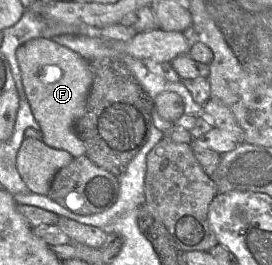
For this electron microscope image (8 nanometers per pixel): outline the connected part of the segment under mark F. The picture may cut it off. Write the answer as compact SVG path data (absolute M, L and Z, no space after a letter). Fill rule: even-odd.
M44 37L31 39L31 40L27 41L26 43L22 44L21 46L19 46L16 51L16 56L17 56L20 68L21 68L22 82L23 82L23 87L25 89L27 100L30 104L32 114L40 126L40 131L42 133L42 141L46 145L48 145L52 148L65 150L65 151L69 152L74 158L86 155L85 145L80 140L80 138L77 136L77 134L74 130L74 124L75 124L76 120L81 117L81 115L84 111L86 99L87 99L89 90L92 85L93 71L92 71L92 67L90 65L90 62L88 60L86 60L85 58L83 58L82 56L80 56L79 54L77 54L76 52L72 51L71 49L69 49L59 43L54 42L52 39L47 39Z

